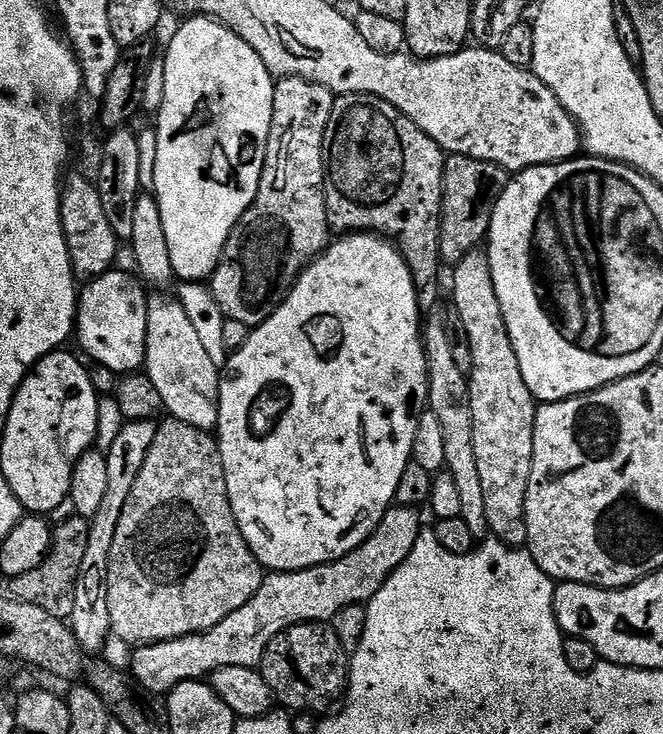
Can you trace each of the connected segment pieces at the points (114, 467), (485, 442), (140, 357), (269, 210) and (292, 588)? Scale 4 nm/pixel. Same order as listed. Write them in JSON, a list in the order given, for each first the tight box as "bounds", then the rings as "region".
[{"bounds":[70,419,157,654],"region":[[[155,419],[127,421],[105,455],[107,491],[103,495],[102,506],[90,519],[90,539],[86,545],[86,555],[82,558],[82,570],[78,574],[74,590],[74,610],[70,617],[72,633],[76,635],[76,641],[88,654],[98,651],[107,640],[110,640],[112,623],[106,602],[110,546],[114,546],[114,534],[118,531],[118,518],[122,518],[126,498],[130,498],[130,490],[134,490],[134,482],[138,482],[138,473],[146,462],[146,454],[150,454],[150,446],[154,446],[157,427]]]},{"bounds":[451,250,538,548],"region":[[[477,250],[466,254],[462,262],[451,269],[452,304],[460,315],[464,327],[463,339],[470,350],[473,368],[467,374],[470,390],[470,415],[474,420],[474,459],[478,462],[478,475],[482,481],[482,498],[486,501],[486,522],[489,533],[511,548],[524,548],[528,542],[526,534],[526,490],[530,486],[530,466],[534,458],[534,418],[538,401],[533,396],[526,378],[522,378],[522,366],[518,366],[518,354],[510,342],[502,306],[498,306],[498,294],[494,294],[494,282],[490,274],[487,251]]]},{"bounds":[74,270,150,374],"region":[[[113,270],[102,274],[97,280],[87,281],[79,289],[76,301],[74,336],[77,341],[80,339],[79,351],[89,361],[94,360],[92,362],[108,367],[117,374],[136,374],[145,367],[147,306],[150,296],[148,292],[144,293],[145,285],[129,272]]]},{"bounds":[210,76,334,326],"region":[[[285,76],[275,81],[276,89],[274,90],[274,110],[272,111],[272,121],[270,122],[270,134],[268,135],[268,145],[266,146],[266,154],[264,155],[264,169],[262,170],[262,178],[258,186],[258,194],[254,198],[252,205],[246,210],[246,214],[242,214],[242,218],[234,226],[234,230],[230,234],[230,238],[226,242],[226,246],[220,255],[220,261],[216,264],[216,271],[210,277],[210,287],[214,298],[218,302],[218,306],[222,310],[224,317],[238,322],[246,322],[249,326],[255,326],[266,322],[266,318],[270,318],[270,314],[274,314],[274,310],[279,304],[284,303],[284,299],[288,296],[296,279],[302,275],[305,268],[328,247],[330,243],[330,229],[328,226],[328,211],[324,205],[324,135],[326,134],[326,126],[330,118],[330,110],[332,109],[332,101],[334,94],[330,90],[326,90],[326,86],[318,86],[313,80],[303,80],[297,76]]]},{"bounds":[130,506,422,693],"region":[[[393,506],[378,522],[378,526],[368,535],[367,540],[358,545],[350,554],[346,554],[340,560],[331,560],[325,564],[319,564],[313,568],[303,568],[297,572],[273,572],[265,575],[262,586],[258,586],[258,594],[246,602],[234,614],[222,618],[218,626],[214,626],[205,632],[199,632],[193,636],[183,636],[173,640],[163,640],[157,644],[142,644],[135,649],[132,656],[132,668],[130,675],[137,685],[145,693],[172,692],[182,682],[191,680],[204,680],[214,670],[222,666],[246,666],[256,668],[264,659],[264,652],[268,644],[279,632],[293,628],[296,624],[319,624],[330,622],[343,607],[355,604],[367,605],[368,601],[378,594],[380,587],[387,582],[390,574],[410,558],[410,550],[414,550],[414,542],[420,540],[422,525],[420,525],[421,513],[414,508],[402,508]]]}]

